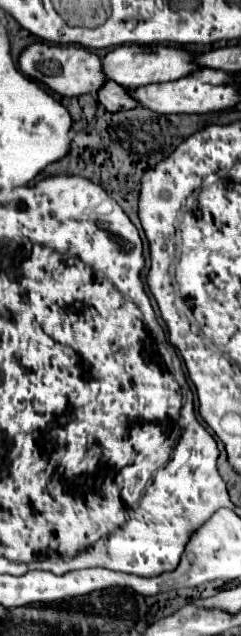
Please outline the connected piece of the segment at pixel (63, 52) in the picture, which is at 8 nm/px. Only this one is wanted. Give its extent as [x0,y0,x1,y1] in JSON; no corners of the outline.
[18,42,106,96]

